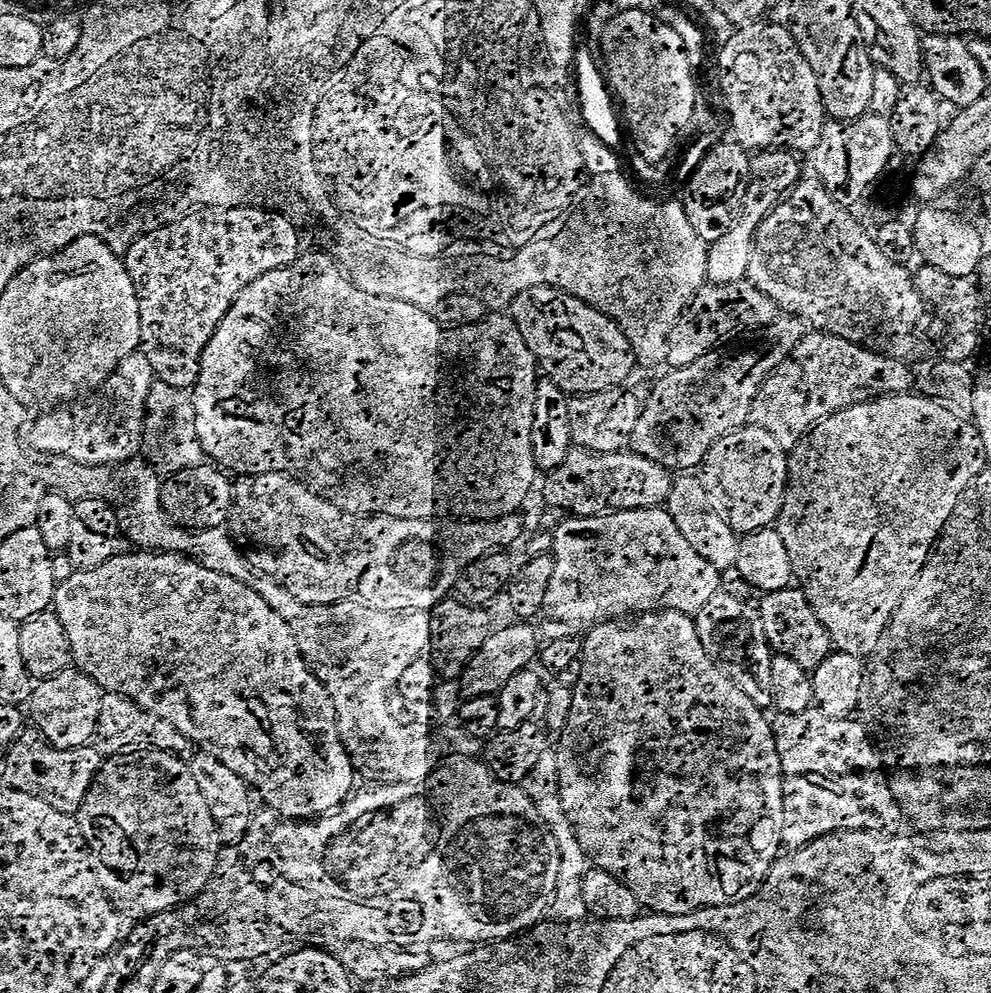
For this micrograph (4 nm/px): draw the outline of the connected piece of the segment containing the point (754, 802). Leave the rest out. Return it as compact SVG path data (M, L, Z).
M657 611L655 614L640 614L619 622L608 622L593 632L596 633L584 640L584 653L579 663L580 677L574 689L574 706L558 745L562 798L566 802L566 814L570 814L574 834L578 834L578 842L582 842L593 865L618 874L618 878L622 878L622 882L638 894L641 905L653 913L694 912L698 908L744 899L768 877L782 845L786 807L784 767L772 729L772 716L713 660L691 615Z

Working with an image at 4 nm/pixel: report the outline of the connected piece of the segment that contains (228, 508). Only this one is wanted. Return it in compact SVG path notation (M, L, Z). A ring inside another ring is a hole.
M211 462L199 464L190 470L171 473L161 483L160 497L164 513L179 528L190 528L193 532L225 527L233 519L236 506L233 477Z

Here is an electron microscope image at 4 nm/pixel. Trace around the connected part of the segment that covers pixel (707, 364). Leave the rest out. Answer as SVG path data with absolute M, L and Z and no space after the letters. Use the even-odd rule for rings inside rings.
M785 314L772 324L762 324L758 328L743 328L741 332L722 342L722 346L710 350L710 354L702 354L698 362L677 367L677 372L669 371L663 377L665 380L657 386L656 393L649 398L648 404L646 400L643 405L634 441L635 451L665 470L699 469L712 447L723 436L749 423L752 403L760 384L766 382L772 371L784 361L786 354L790 354L790 350L794 350L794 346L798 346L813 331L814 321L809 316Z

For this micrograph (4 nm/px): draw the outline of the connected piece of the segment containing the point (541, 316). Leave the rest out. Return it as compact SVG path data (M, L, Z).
M545 287L526 290L516 299L514 315L539 371L558 382L569 398L625 387L632 372L637 371L636 351L630 338L606 314L566 290Z

